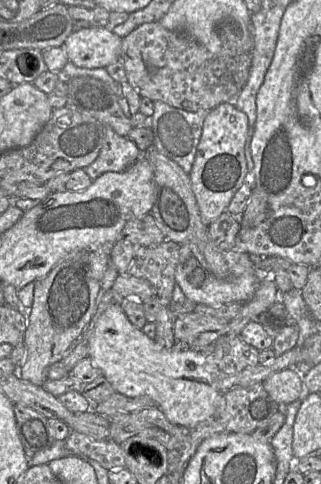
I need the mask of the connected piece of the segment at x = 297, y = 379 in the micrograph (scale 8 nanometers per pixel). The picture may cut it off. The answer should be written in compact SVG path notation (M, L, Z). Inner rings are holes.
M285 369L272 373L262 384L269 396L283 407L298 399L303 389L303 377L304 374L298 375L292 369Z

